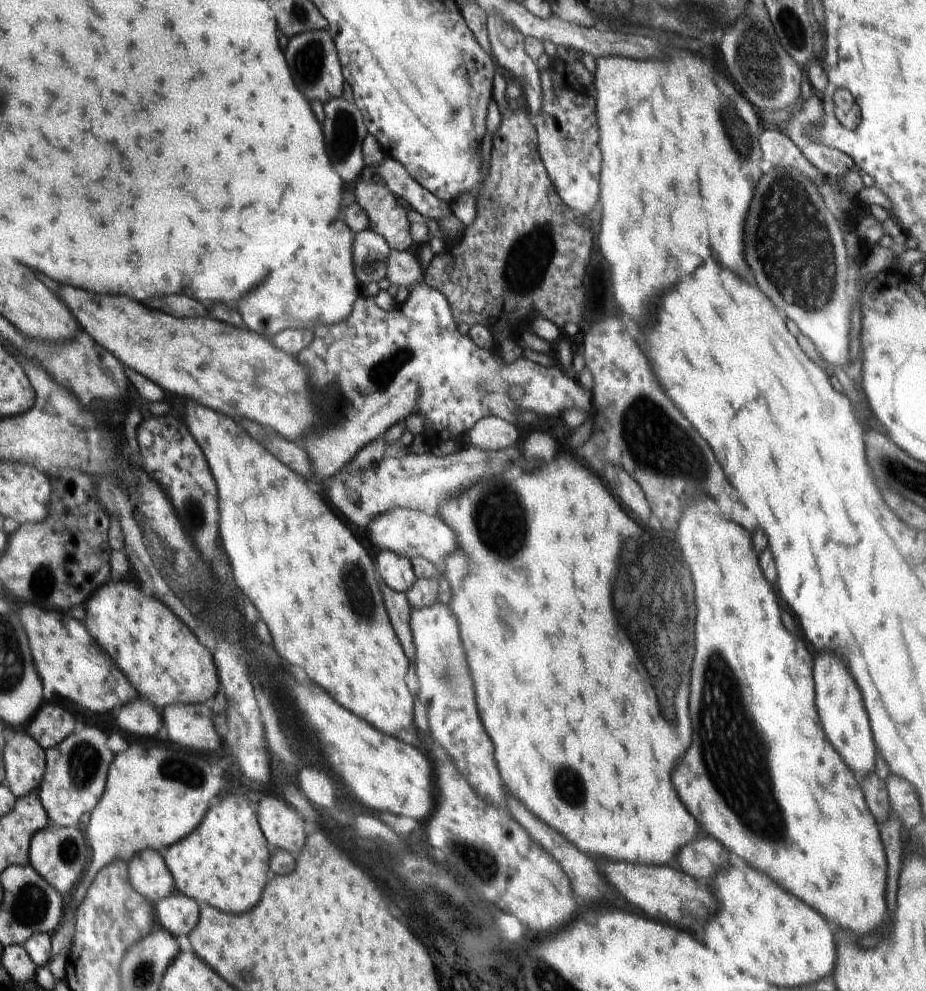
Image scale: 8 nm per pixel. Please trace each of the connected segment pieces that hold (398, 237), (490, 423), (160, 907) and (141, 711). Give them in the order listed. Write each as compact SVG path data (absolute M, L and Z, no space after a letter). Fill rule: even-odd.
M372 179L358 182L352 194L368 216L368 228L380 234L393 251L412 246L407 210L385 184Z
M488 416L472 426L465 439L469 446L476 446L482 450L504 450L518 444L520 432L511 422L506 422L500 417Z
M177 891L153 905L157 926L176 938L181 952L193 952L189 934L198 924L200 905Z
M140 696L138 700L130 701L118 711L116 722L118 726L140 738L154 736L164 726L162 716Z

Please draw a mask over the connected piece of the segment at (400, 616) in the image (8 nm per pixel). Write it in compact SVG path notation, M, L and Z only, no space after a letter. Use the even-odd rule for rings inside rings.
M380 580L381 593L386 605L386 610L392 623L392 628L398 637L398 642L410 660L414 664L414 638L410 630L410 606L406 600L406 593L394 592Z

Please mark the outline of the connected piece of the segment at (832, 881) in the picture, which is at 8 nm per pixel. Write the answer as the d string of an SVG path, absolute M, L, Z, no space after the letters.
M740 496L739 499L733 504L732 506L732 514L730 518L728 516L722 516L716 508L714 508L714 504L710 504L706 498L696 498L694 502L688 502L686 504L686 508L684 508L684 512L682 512L682 518L680 518L680 522L678 522L678 530L676 530L676 538L678 538L678 544L680 544L680 550L682 550L682 556L684 556L684 560L688 562L688 566L690 566L690 572L692 572L692 580L694 580L694 590L696 590L696 604L698 604L698 620L696 620L696 662L694 662L694 674L692 674L692 698L690 698L690 714L692 714L692 724L694 724L694 740L692 740L692 746L690 746L690 750L688 750L688 754L684 756L684 762L678 766L678 770L674 772L674 778L672 778L672 782L674 782L674 786L676 786L676 790L678 790L678 794L680 794L680 798L682 798L682 802L684 802L684 806L688 808L688 812L694 816L694 820L700 824L706 832L708 832L710 838L714 840L718 840L724 848L728 848L732 854L736 854L738 858L742 858L742 860L746 860L750 866L754 866L756 870L760 870L762 874L766 874L770 880L774 880L774 882L778 882L778 886L782 886L784 890L788 890L790 894L794 894L798 900L802 900L802 902L806 902L806 904L810 904L810 906L814 906L818 912L823 916L828 916L828 920L831 924L836 922L836 926L840 928L840 930L844 930L844 932L854 932L856 934L856 938L862 938L866 936L866 934L872 934L872 932L876 932L876 930L884 930L884 926L886 926L886 914L888 914L888 910L886 910L886 868L888 868L888 864L886 864L886 854L884 853L884 844L882 844L882 840L880 839L880 826L874 820L868 805L866 804L866 799L864 798L864 794L862 794L862 789L860 786L860 779L854 778L852 776L852 772L848 770L848 766L842 762L842 758L840 758L840 754L830 746L830 742L826 740L826 736L824 736L824 732L822 732L822 726L820 726L820 718L818 718L818 710L816 710L816 692L814 692L814 660L812 660L812 654L806 650L806 644L804 644L804 640L802 638L796 638L796 636L792 636L784 626L782 626L782 622L780 622L780 606L778 606L778 598L776 598L776 594L772 592L772 588L770 588L770 584L764 580L764 576L762 576L762 570L760 570L760 566L758 566L758 558L756 558L756 554L754 554L754 550L752 550L752 544L750 544L752 540L752 536L748 534L747 531L753 532L756 530L758 526L758 520L756 520L756 516L754 516L754 512L750 512L750 508L744 504L744 498Z

